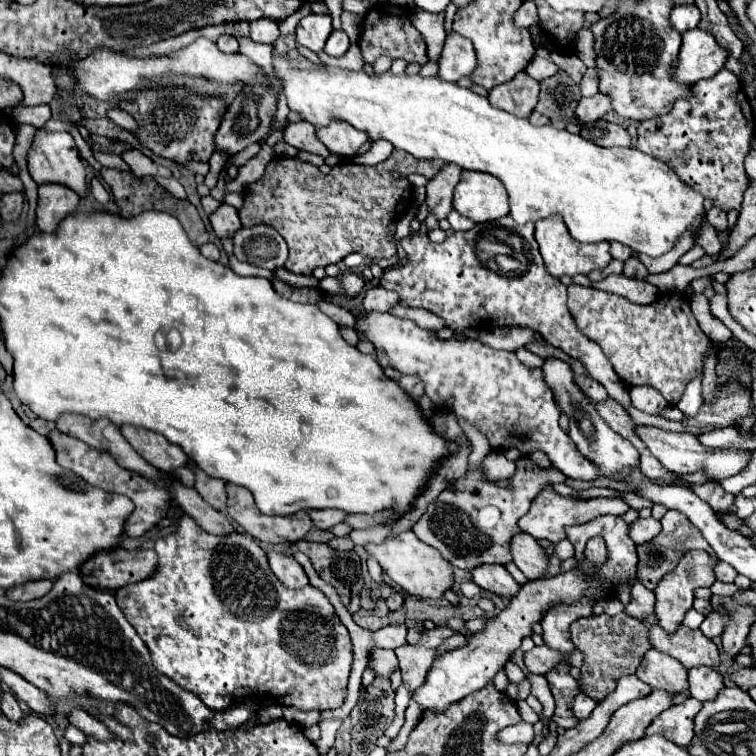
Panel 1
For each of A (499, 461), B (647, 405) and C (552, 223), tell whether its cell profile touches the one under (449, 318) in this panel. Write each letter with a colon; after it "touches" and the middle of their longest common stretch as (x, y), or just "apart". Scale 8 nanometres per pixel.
A: apart
B: touches (629, 395)
C: touches (545, 265)

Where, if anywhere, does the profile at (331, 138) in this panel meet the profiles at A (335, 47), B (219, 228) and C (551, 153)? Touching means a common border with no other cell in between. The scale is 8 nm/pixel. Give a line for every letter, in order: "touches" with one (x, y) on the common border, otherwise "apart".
A: apart
B: apart
C: touches (348, 123)

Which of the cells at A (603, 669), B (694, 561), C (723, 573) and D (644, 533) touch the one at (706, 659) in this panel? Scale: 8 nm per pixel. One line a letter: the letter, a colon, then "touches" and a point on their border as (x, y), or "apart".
A: touches (648, 633)
B: touches (662, 628)
C: apart
D: apart

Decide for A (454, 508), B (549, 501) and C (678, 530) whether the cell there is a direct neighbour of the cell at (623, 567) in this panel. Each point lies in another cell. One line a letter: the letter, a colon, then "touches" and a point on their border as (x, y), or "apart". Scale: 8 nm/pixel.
A: apart
B: touches (589, 521)
C: touches (637, 561)

